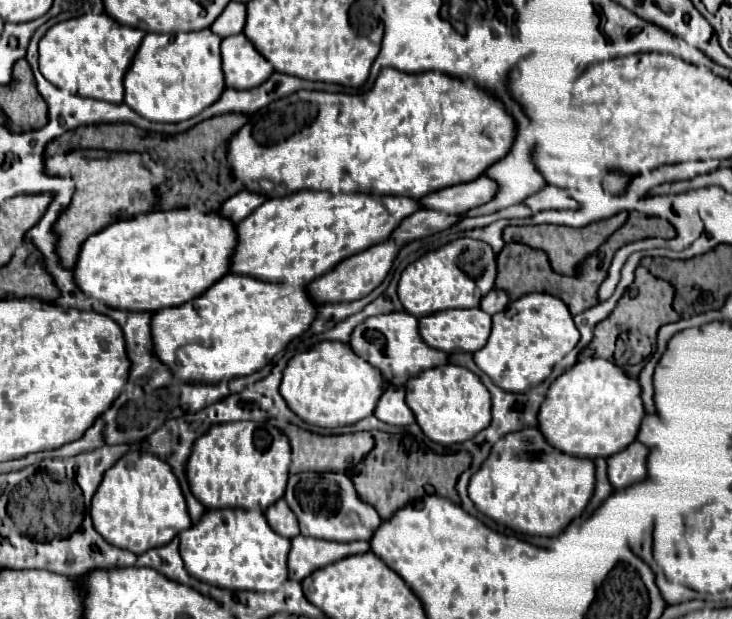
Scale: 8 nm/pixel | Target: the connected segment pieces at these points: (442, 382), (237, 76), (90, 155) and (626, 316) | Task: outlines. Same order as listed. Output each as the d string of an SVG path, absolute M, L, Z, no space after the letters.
M447 363L435 369L427 369L407 381L405 389L407 405L413 411L419 427L435 443L463 443L491 423L491 395L481 379L467 367Z
M245 35L223 39L221 61L225 87L239 91L257 87L273 73L273 65L257 53L257 49L251 45L251 41L247 41Z
M77 149L77 151L71 151L67 155L49 157L49 159L45 159L45 173L51 175L51 177L67 177L69 175L75 183L73 199L71 199L69 207L59 215L57 223L53 225L53 233L57 235L57 249L55 251L59 253L59 263L63 263L65 267L75 265L79 247L89 235L99 233L101 229L111 225L119 217L121 211L131 207L131 203L137 195L141 195L143 191L151 191L165 177L165 171L161 167L145 163L145 155L139 155L139 153L109 153L109 151L97 151L97 149Z
M639 267L635 271L635 281L627 287L627 293L623 293L611 317L607 317L607 321L601 321L595 327L595 337L591 341L594 357L613 361L631 379L637 379L639 371L645 365L647 355L651 353L651 345L659 327L679 319L679 315L671 307L671 301L673 301L673 287L667 281L653 277L645 267Z

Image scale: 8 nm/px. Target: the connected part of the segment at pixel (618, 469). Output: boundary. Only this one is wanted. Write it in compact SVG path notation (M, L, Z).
M633 441L627 449L615 453L607 461L607 477L613 489L623 489L647 477L647 447Z

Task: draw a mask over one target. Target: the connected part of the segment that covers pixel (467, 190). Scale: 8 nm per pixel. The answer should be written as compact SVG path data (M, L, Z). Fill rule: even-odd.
M481 177L479 181L465 183L465 185L455 185L447 187L441 191L425 195L419 199L419 205L423 209L433 209L443 211L443 213L463 213L475 205L483 205L491 199L495 189L495 183L487 177ZM485 189L485 191L479 191Z

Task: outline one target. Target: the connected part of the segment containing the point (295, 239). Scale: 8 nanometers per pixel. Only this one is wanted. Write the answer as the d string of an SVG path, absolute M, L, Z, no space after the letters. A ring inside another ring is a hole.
M299 191L291 197L267 199L257 207L247 219L235 225L237 245L231 255L229 273L247 275L267 283L285 283L285 285L307 285L319 275L333 269L343 259L365 251L371 245L385 241L401 219L417 211L415 199L409 197L385 197L385 195L365 195L365 193L325 193L325 191Z

